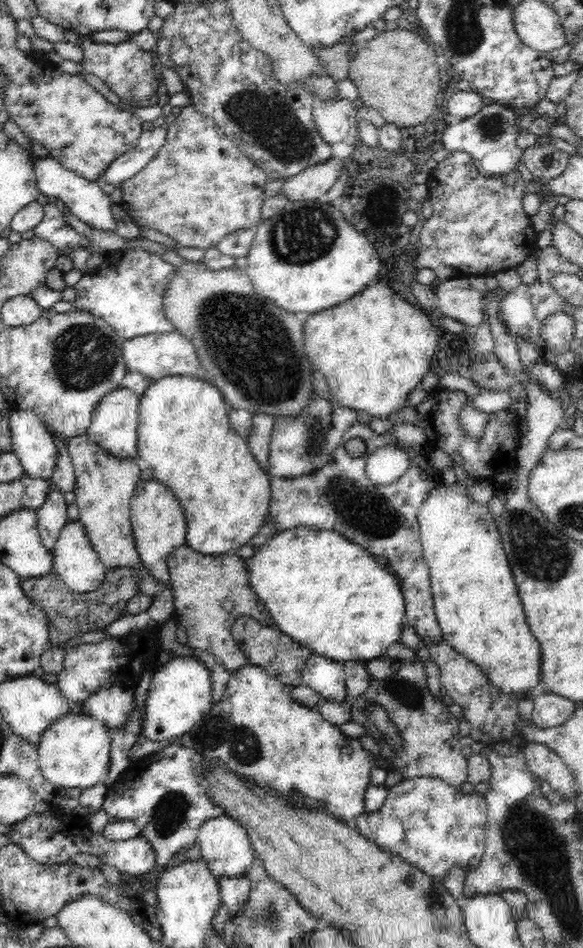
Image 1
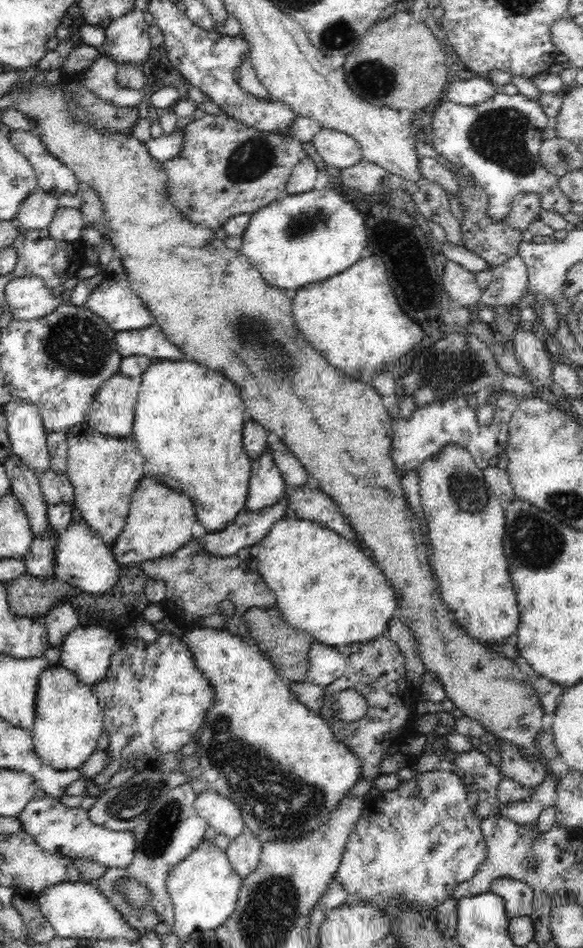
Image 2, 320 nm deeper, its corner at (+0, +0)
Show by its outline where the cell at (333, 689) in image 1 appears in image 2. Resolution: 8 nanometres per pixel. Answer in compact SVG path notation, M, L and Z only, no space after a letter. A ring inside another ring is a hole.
M314 641L309 650L306 681L318 686L328 686L346 674L347 660L341 650Z

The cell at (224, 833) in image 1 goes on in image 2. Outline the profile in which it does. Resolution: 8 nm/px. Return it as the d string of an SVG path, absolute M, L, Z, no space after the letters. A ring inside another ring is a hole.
M214 788L200 792L194 806L198 815L204 818L209 826L215 827L217 835L225 834L233 841L246 830L238 806L218 794Z

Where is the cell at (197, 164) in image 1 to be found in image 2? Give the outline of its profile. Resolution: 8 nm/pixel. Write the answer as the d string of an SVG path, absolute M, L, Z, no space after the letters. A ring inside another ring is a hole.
M205 114L203 118L193 120L184 128L184 146L180 154L176 154L172 160L162 162L168 183L166 193L172 199L174 207L178 208L188 221L206 226L216 232L234 215L251 216L257 210L280 198L286 190L293 168L300 162L302 143L288 133L256 130L228 115Z

